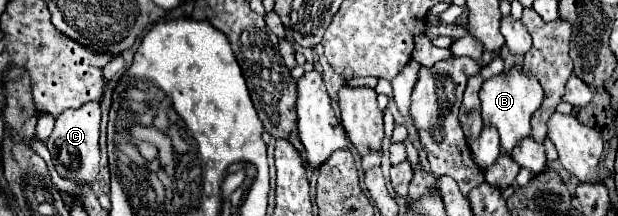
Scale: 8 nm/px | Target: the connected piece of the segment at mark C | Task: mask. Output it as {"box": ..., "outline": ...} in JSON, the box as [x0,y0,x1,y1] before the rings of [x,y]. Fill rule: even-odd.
{"box":[47,102,101,184],"outline":[[[87,102],[77,110],[67,110],[55,120],[55,128],[47,138],[47,148],[51,152],[55,170],[73,182],[91,184],[99,174],[99,122],[101,110],[99,102]]]}

